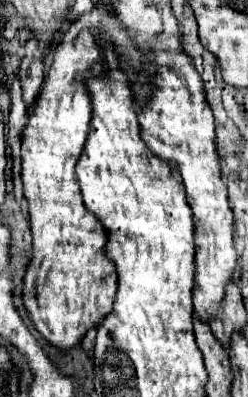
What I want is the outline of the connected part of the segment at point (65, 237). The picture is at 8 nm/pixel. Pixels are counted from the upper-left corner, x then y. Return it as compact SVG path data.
M88 31L64 39L64 43L60 41L52 53L48 81L44 81L22 135L22 181L34 237L22 297L38 333L60 351L70 351L88 329L100 327L112 311L118 287L116 267L102 253L106 231L84 207L74 175L92 117L84 81L100 73L104 73L102 53Z

